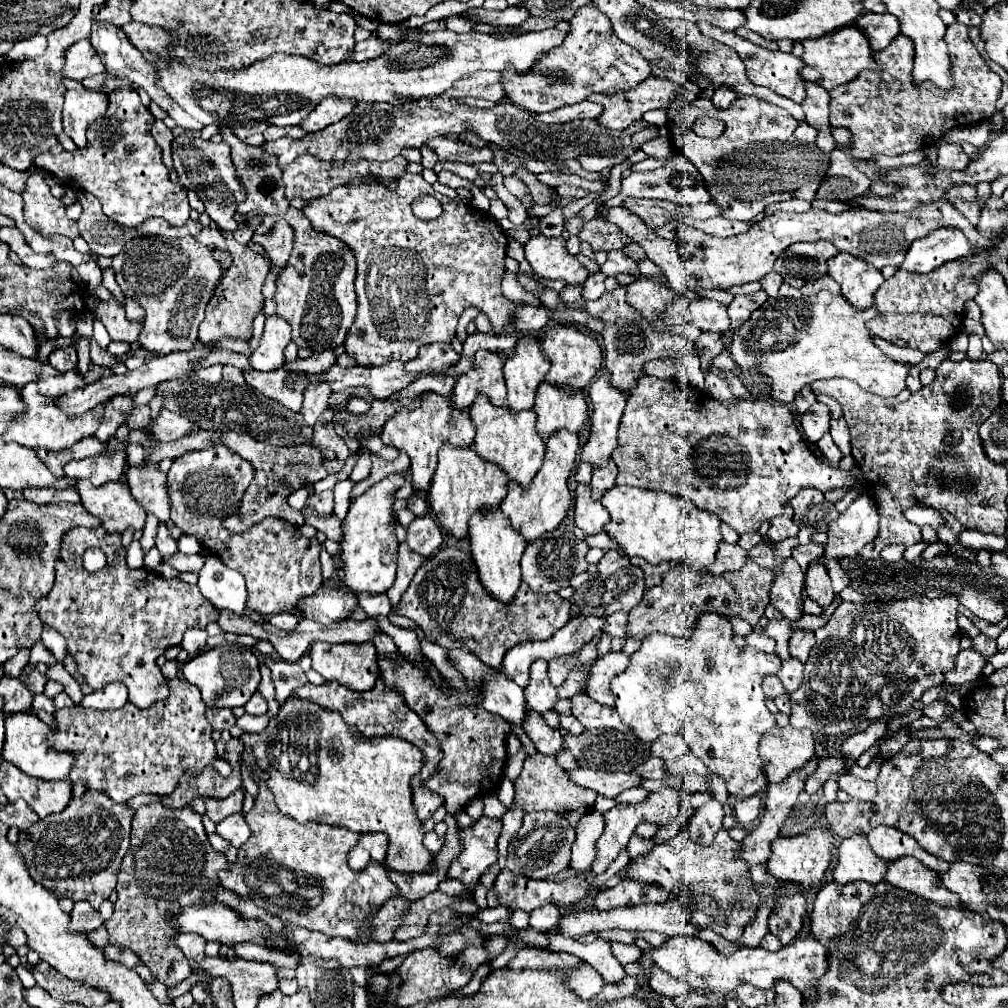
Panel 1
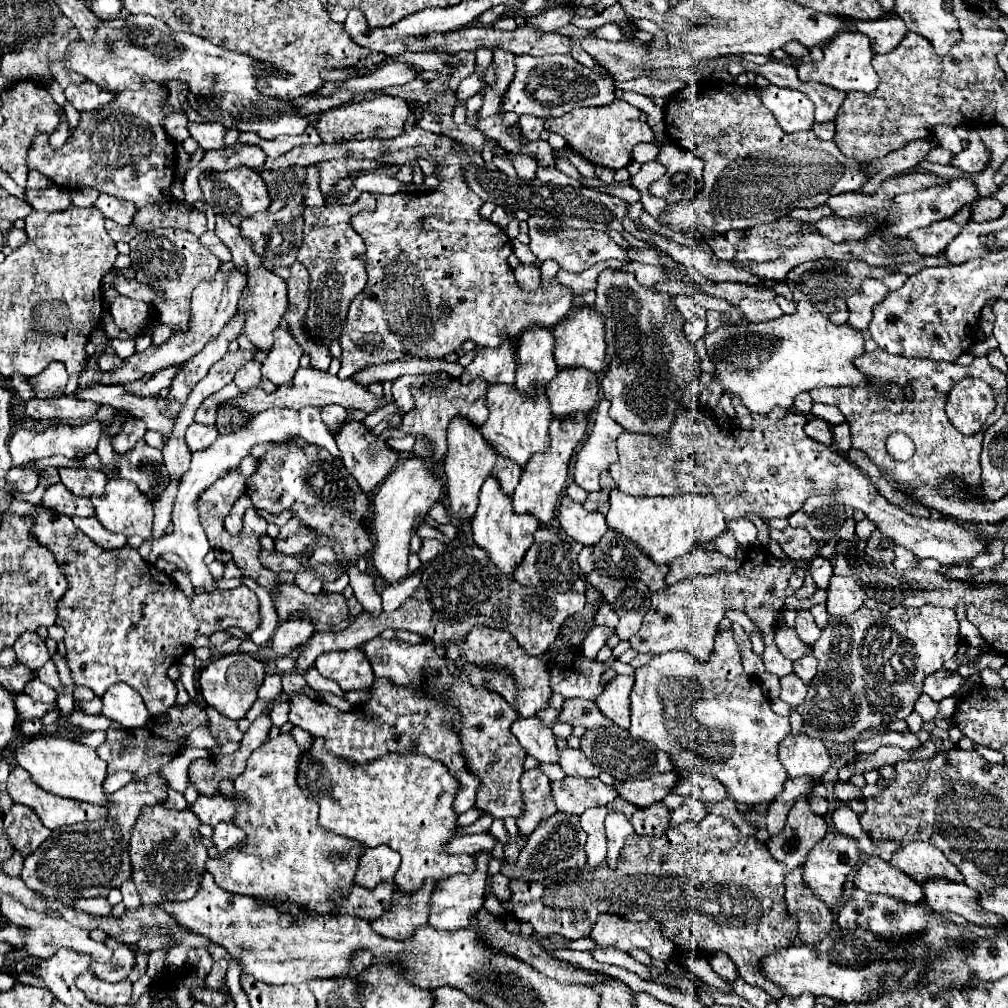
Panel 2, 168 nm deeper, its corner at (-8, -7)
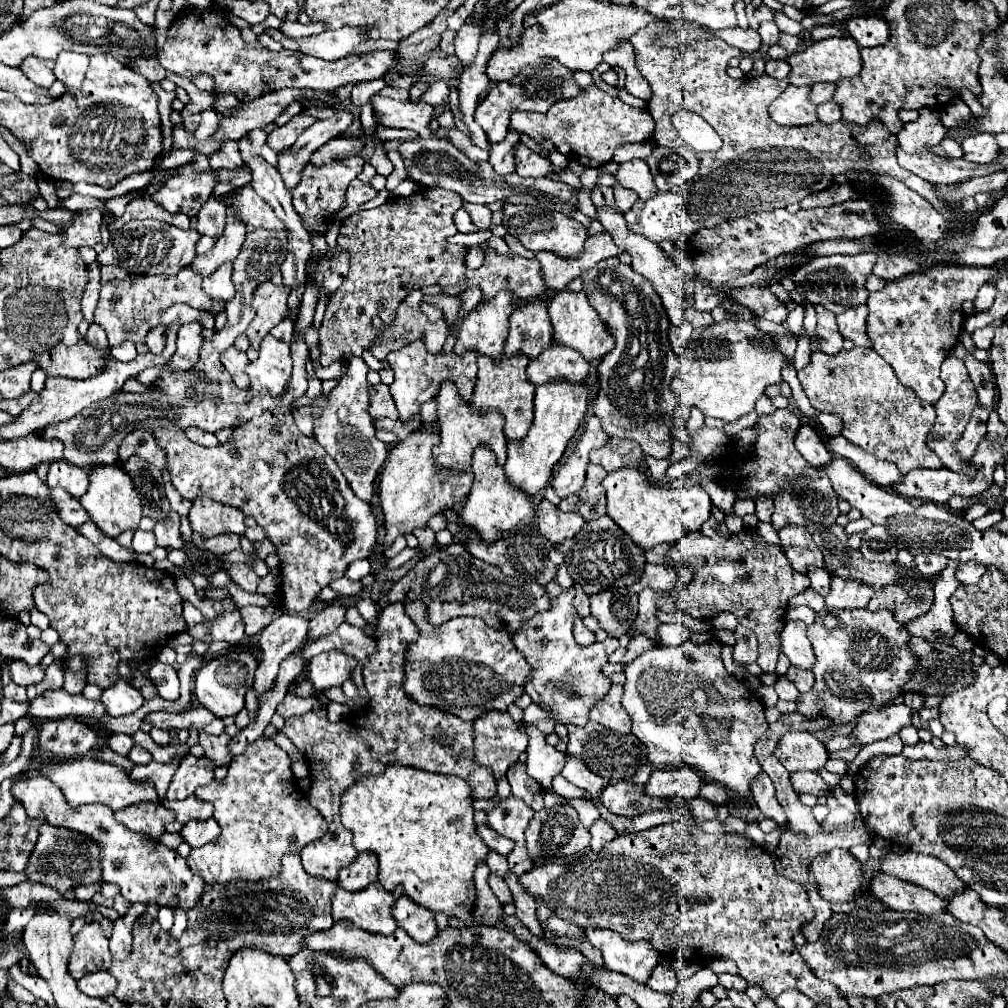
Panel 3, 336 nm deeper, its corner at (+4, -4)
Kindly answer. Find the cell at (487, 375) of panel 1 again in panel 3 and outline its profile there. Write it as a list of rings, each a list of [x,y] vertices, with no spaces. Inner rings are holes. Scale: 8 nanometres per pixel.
[[[500,291],[496,297],[492,299],[482,299],[462,321],[460,331],[458,331],[458,341],[456,341],[456,353],[466,353],[470,349],[484,353],[488,357],[494,357],[496,361],[502,355],[504,349],[504,341],[508,337],[508,317],[514,311],[514,301],[512,301],[512,293],[508,291]]]

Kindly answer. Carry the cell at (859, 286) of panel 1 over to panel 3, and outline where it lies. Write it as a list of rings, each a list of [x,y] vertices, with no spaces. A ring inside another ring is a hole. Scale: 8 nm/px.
[[[858,305],[856,309],[848,309],[842,315],[838,315],[838,327],[844,339],[850,339],[858,347],[872,347],[866,333],[866,317],[868,317],[866,305]]]

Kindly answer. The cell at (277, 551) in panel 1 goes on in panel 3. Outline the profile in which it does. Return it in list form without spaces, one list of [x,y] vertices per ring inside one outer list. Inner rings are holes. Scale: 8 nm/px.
[[[202,497],[200,501],[196,499],[190,509],[190,525],[204,539],[210,539],[218,533],[243,535],[246,530],[244,520],[245,516],[240,513],[240,509],[212,501],[208,497]]]

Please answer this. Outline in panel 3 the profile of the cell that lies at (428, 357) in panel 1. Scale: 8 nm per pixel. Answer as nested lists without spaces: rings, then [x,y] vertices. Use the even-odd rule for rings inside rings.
[[[384,383],[378,385],[370,385],[368,387],[368,397],[370,397],[370,405],[368,405],[368,413],[372,417],[372,421],[380,419],[380,417],[390,417],[390,419],[398,419],[396,413],[396,405],[390,397],[390,389]]]

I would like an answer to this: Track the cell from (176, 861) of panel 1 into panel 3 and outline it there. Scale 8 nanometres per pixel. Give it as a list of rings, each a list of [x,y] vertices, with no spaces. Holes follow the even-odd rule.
[[[144,801],[116,811],[116,821],[124,823],[136,833],[148,833],[154,841],[158,841],[158,837],[164,833],[164,823],[174,821],[174,815],[160,803]]]

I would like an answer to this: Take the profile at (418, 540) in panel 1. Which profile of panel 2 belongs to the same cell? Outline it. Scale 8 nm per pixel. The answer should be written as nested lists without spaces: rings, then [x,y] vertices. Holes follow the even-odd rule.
[[[424,538],[424,540],[422,540],[422,548],[420,548],[418,556],[420,556],[422,564],[426,564],[426,562],[434,560],[434,558],[444,550],[444,548],[446,548],[446,544],[444,544],[444,542],[440,542],[440,540],[436,540],[436,538]]]

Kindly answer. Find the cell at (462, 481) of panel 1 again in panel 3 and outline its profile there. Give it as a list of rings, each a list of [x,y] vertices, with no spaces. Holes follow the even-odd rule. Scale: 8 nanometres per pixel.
[[[444,381],[440,385],[440,391],[436,395],[438,403],[438,423],[440,423],[440,445],[434,449],[434,459],[440,467],[464,471],[472,463],[472,453],[478,445],[488,445],[496,457],[498,463],[504,465],[506,461],[506,437],[504,437],[504,417],[500,413],[476,413],[476,409],[470,407],[470,403],[462,401],[456,385],[452,381]]]

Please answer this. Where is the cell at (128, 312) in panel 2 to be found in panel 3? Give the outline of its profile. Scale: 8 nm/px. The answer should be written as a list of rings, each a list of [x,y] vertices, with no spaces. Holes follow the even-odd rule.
[[[192,265],[180,269],[178,275],[142,275],[138,279],[114,279],[102,285],[100,299],[94,311],[94,323],[98,323],[108,337],[108,345],[116,347],[124,341],[144,343],[149,331],[161,323],[161,313],[174,303],[186,303],[200,311],[210,311],[218,315],[224,311],[224,305],[208,301],[208,295],[202,291],[202,277],[192,269]]]

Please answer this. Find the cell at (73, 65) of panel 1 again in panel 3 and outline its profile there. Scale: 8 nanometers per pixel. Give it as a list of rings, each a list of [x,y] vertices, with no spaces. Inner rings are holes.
[[[26,57],[20,65],[20,71],[38,87],[48,87],[48,83],[56,81],[50,65],[46,59],[38,59],[38,57]]]

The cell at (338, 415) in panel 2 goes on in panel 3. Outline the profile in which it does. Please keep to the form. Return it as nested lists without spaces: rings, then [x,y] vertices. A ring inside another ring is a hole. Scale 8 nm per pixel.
[[[298,407],[294,411],[294,421],[302,429],[302,433],[314,433],[314,409],[312,407]]]

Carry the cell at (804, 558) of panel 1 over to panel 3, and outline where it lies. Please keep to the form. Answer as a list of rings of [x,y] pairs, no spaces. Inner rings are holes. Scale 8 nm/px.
[[[810,567],[810,569],[808,569],[808,577],[810,577],[810,581],[812,581],[812,589],[814,589],[816,593],[820,593],[822,597],[826,597],[826,595],[828,595],[828,589],[830,589],[830,579],[832,579],[832,575],[826,573],[826,571],[820,569],[820,567]]]

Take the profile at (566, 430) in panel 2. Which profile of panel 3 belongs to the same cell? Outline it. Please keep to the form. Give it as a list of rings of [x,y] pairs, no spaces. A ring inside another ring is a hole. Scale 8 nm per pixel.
[[[556,381],[552,385],[540,385],[536,387],[536,399],[534,399],[534,423],[528,431],[528,435],[520,441],[508,441],[508,457],[506,457],[506,475],[508,479],[524,489],[528,495],[536,495],[540,489],[544,489],[552,477],[554,465],[562,459],[570,439],[580,429],[580,423],[584,421],[588,411],[588,387],[586,383],[570,383],[570,381]]]

